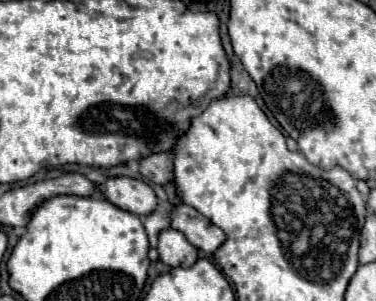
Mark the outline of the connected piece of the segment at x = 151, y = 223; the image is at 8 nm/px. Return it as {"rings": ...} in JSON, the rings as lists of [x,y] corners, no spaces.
{"rings":[[[161,206],[161,210],[145,216],[145,218],[143,218],[143,224],[145,224],[145,230],[147,230],[147,234],[149,234],[149,240],[151,240],[153,246],[155,246],[157,232],[171,228],[171,206]]]}

